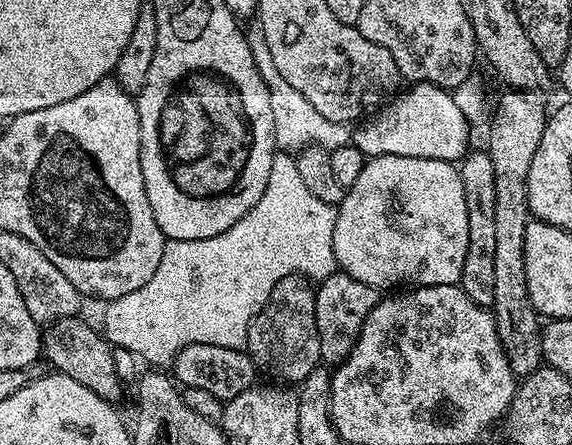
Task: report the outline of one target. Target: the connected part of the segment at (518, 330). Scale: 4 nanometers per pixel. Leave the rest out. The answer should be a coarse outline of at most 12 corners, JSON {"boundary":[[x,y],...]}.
{"boundary":[[502,92],[487,130],[495,169],[491,310],[514,375],[543,366],[527,293],[527,169],[547,110]]}

